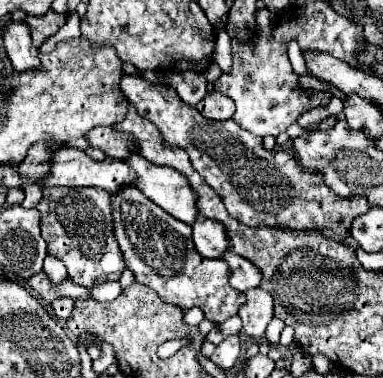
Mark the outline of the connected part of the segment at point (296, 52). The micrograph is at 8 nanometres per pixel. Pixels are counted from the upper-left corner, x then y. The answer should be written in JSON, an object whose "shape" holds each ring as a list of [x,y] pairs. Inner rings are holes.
{"shape":[[[291,40],[288,45],[288,57],[296,74],[299,76],[309,75],[305,60],[296,40]]]}

